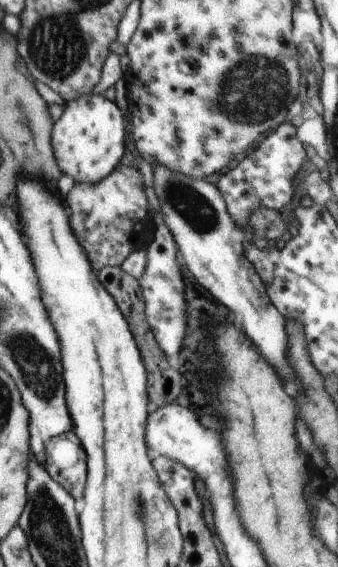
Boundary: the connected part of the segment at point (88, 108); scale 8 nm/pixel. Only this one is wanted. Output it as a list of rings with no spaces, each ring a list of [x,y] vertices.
[[[90,92],[66,102],[62,116],[54,123],[51,140],[60,172],[72,177],[76,183],[100,182],[110,176],[127,155],[124,122],[118,105],[104,95]]]

